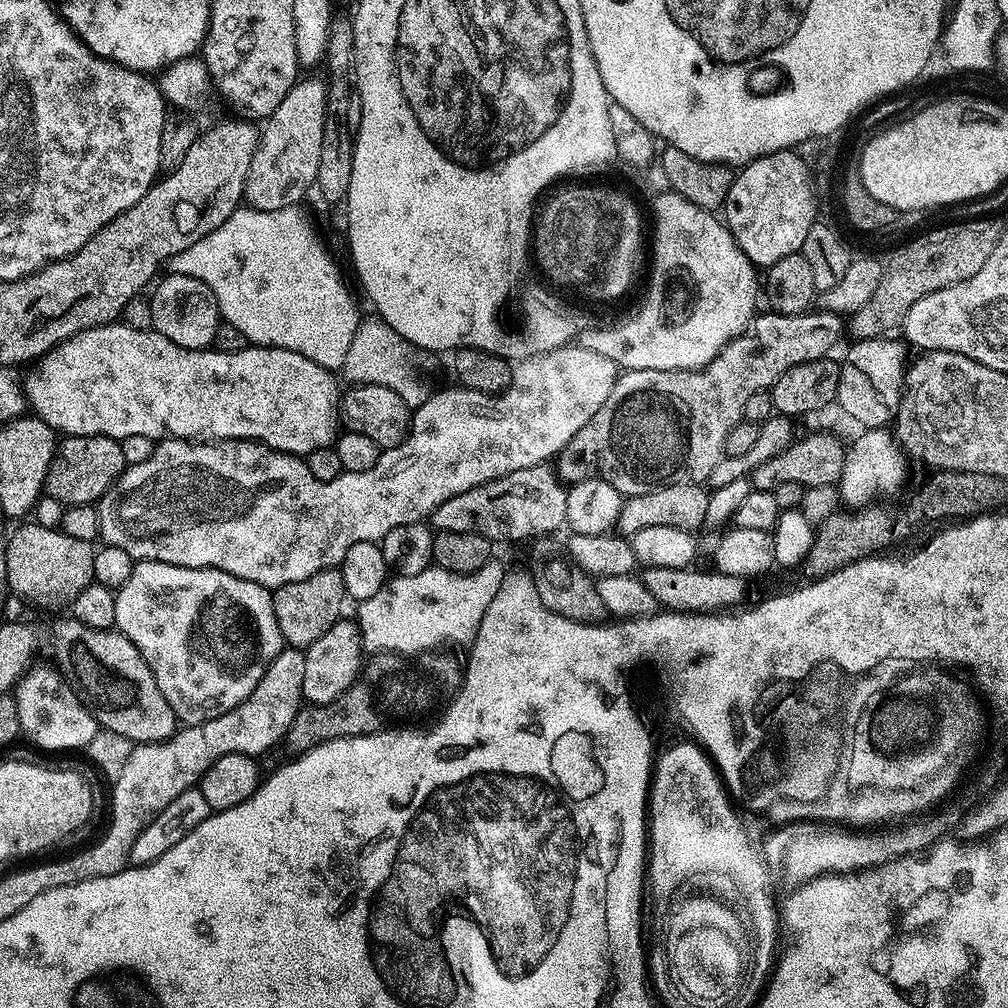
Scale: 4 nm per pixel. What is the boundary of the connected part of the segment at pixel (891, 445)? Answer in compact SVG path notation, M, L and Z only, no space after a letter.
M874 428L859 434L861 436L853 442L852 448L850 444L845 451L844 469L838 481L838 489L840 488L841 498L848 503L845 505L872 506L879 501L876 500L879 496L892 496L903 486L904 479L908 476L908 460L904 457L905 449L891 431Z

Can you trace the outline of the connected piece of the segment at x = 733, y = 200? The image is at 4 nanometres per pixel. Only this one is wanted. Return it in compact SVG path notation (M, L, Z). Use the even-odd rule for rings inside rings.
M785 150L752 160L733 175L730 194L722 209L722 219L738 242L742 254L746 254L746 258L750 258L757 269L767 270L774 262L778 262L778 258L786 258L786 254L801 251L806 242L806 234L810 234L810 226L817 223L813 194L807 189L808 176L802 174L808 165L799 151Z

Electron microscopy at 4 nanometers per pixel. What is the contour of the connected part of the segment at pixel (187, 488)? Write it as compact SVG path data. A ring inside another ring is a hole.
M565 346L549 348L546 352L538 352L521 359L512 369L512 380L508 387L495 394L479 392L469 388L451 386L433 391L431 396L422 402L411 413L410 420L414 431L405 438L397 448L385 448L381 451L378 462L365 472L346 472L334 478L334 482L318 482L314 474L310 474L307 463L301 457L292 456L288 452L279 452L267 448L264 444L257 444L254 440L213 440L211 442L197 442L194 440L177 440L165 438L155 445L153 452L144 462L127 465L123 474L107 488L95 505L100 523L99 539L104 544L118 546L118 550L126 550L133 560L157 560L174 566L187 568L217 568L226 574L234 574L238 578L246 578L258 586L275 590L286 586L290 582L302 582L302 578L310 578L310 574L318 574L327 568L335 568L346 558L346 550L354 546L354 542L377 542L384 539L394 526L406 526L427 521L434 509L442 506L446 498L454 498L454 494L466 494L466 490L474 490L474 486L482 486L491 480L502 478L506 474L514 474L514 470L526 470L535 464L543 464L559 456L560 452L602 410L602 402L610 398L610 390L614 390L618 366L606 354L594 354L594 350L586 350L579 346Z

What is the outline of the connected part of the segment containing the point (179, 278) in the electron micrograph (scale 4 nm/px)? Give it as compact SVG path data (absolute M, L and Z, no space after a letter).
M167 273L165 277L155 283L155 290L148 298L153 331L184 349L208 348L215 341L216 331L222 322L213 292L198 278L176 273Z

